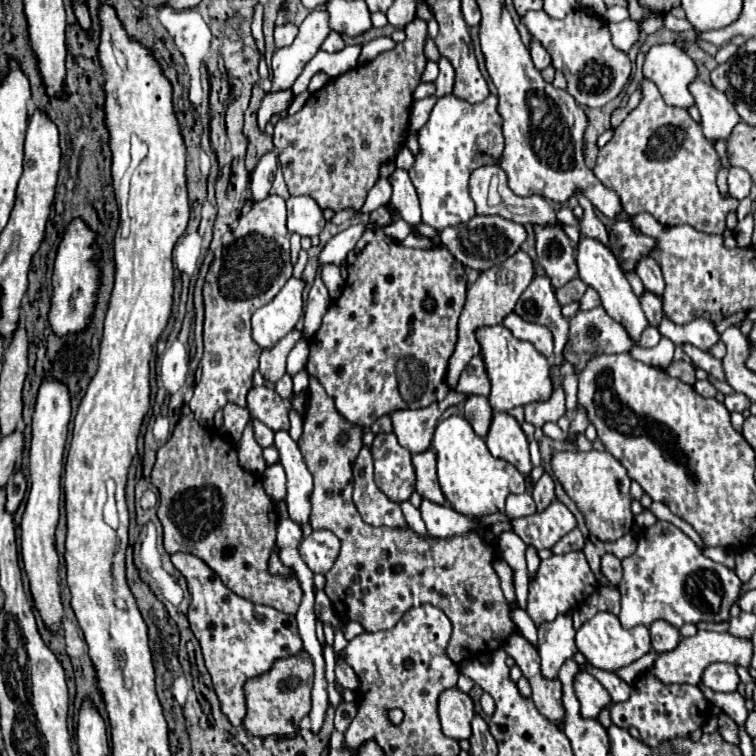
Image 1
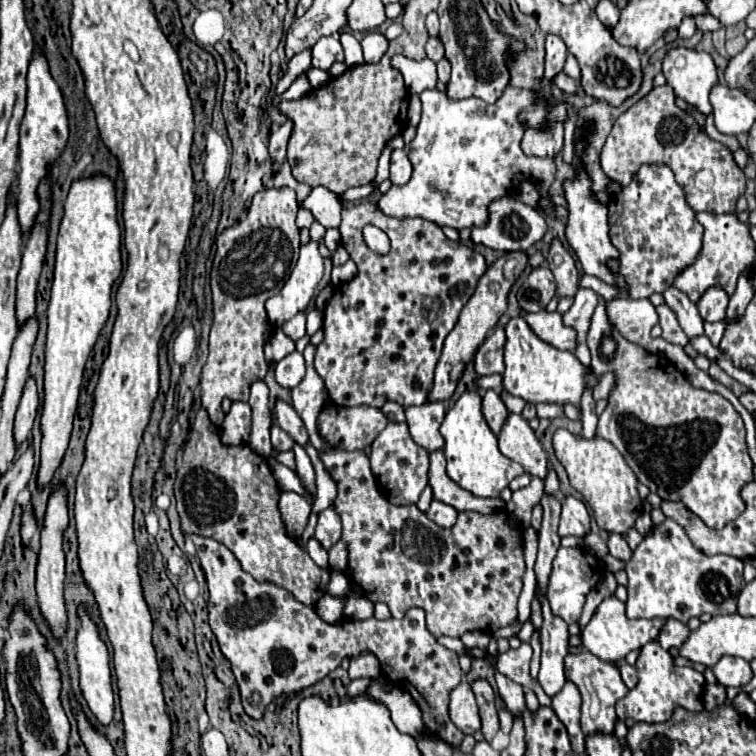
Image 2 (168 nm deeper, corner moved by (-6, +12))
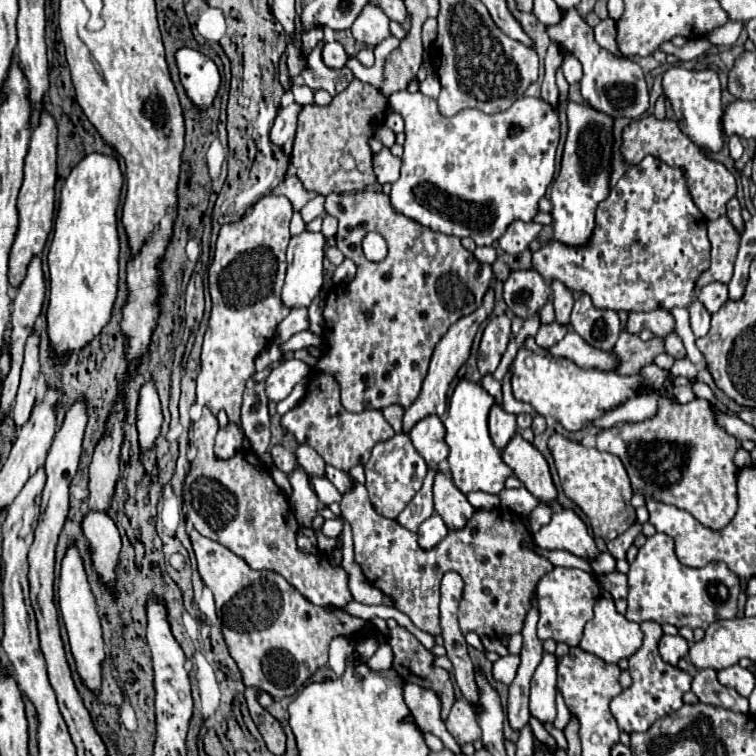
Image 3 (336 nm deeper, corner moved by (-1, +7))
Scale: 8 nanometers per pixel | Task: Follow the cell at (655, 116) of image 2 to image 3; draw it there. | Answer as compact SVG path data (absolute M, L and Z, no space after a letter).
M653 115L649 117L641 117L637 121L633 121L631 125L625 127L623 131L623 157L629 163L639 163L643 157L647 155L655 155L661 161L665 161L667 165L675 165L679 169L683 169L685 179L687 179L687 187L693 195L695 205L701 209L701 213L707 219L717 219L721 215L725 215L725 205L729 199L735 197L737 187L735 187L735 177L717 161L709 159L681 129L675 121L669 119L655 119Z

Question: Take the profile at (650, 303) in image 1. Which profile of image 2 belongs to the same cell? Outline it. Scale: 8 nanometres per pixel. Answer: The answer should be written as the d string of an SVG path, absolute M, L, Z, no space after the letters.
M666 304L656 306L656 312L658 312L658 318L660 318L660 326L662 326L662 338L672 342L672 344L686 346L688 338L686 338L686 334L682 332L682 328L676 320L676 314Z

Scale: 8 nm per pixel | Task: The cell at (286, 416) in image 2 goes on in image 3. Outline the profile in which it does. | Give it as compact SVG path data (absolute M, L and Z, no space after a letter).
M299 445L297 447L297 461L305 469L307 475L311 475L311 477L325 477L325 461L309 445Z

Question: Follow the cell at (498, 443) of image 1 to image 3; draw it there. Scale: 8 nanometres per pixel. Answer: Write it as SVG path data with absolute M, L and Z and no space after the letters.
M519 433L501 451L503 461L513 469L515 477L525 485L525 489L541 503L553 505L557 499L557 489L553 485L549 465L545 457L527 443Z

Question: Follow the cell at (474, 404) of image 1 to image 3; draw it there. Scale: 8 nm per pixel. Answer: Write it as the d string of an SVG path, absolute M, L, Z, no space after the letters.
M493 405L489 413L489 433L499 451L505 449L505 445L511 441L511 437L517 433L515 415L503 411L499 405Z

